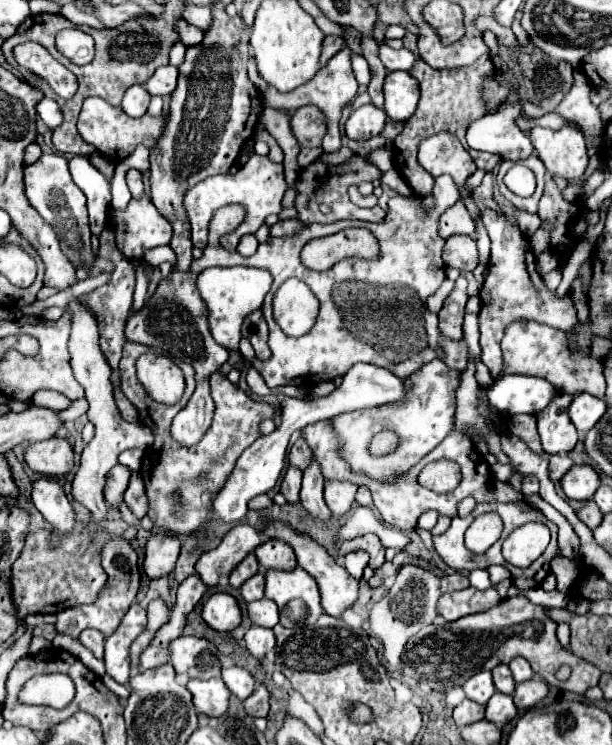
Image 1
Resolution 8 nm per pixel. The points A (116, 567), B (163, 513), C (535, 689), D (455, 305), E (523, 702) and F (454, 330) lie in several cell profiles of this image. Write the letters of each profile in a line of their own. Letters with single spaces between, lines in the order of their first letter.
A
B
C E
D F

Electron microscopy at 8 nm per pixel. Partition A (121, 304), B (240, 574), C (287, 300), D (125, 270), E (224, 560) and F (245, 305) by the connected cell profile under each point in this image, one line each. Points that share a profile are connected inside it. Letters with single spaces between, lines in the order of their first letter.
A D
B
C
E
F

